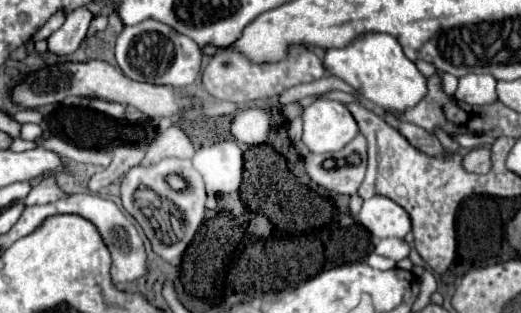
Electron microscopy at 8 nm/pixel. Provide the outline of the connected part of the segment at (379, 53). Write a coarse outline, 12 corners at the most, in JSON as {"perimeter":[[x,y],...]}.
{"perimeter":[[387,33],[325,49],[323,65],[363,99],[405,111],[427,79]]}

